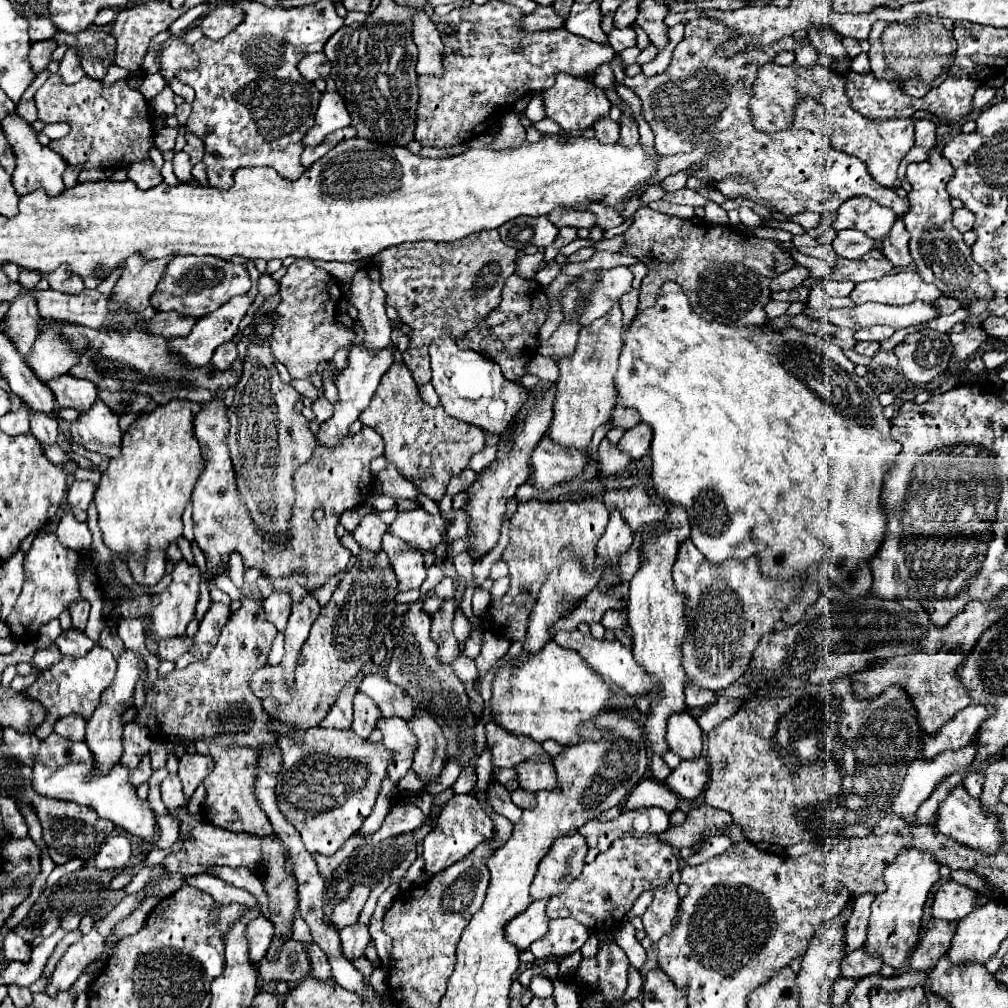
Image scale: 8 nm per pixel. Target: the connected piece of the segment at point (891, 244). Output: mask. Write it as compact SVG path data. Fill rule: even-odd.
M898 218L894 222L892 230L882 240L882 252L894 266L908 266L908 264L912 264L912 256L908 252L908 240L910 240L910 234L908 234L902 218Z

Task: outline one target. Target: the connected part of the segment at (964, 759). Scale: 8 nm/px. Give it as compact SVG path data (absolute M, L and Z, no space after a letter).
M974 740L970 746L966 746L966 748L962 748L962 750L956 750L956 752L948 750L948 752L944 752L944 754L938 754L936 758L916 758L916 760L908 766L906 780L902 782L900 792L898 792L898 796L896 796L894 802L892 802L892 814L896 814L898 818L912 816L912 814L920 808L920 804L932 794L932 790L934 790L944 778L948 778L948 776L952 776L952 774L956 774L956 772L968 770L968 766L970 766L970 764L974 762L974 758L976 758L976 752L978 752L978 742Z

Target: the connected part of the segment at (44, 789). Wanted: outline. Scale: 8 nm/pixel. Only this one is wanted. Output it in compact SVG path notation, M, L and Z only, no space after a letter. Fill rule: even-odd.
M50 734L36 754L32 756L32 788L48 798L68 800L82 806L92 806L100 818L114 822L118 828L124 828L128 834L138 836L140 840L156 840L158 838L158 824L156 816L148 806L148 800L136 798L136 788L128 786L128 770L116 764L108 778L96 778L92 774L92 754L84 742L68 742L58 734Z

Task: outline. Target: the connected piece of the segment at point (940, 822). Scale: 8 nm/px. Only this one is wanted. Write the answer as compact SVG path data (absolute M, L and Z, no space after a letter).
M954 786L948 794L948 798L940 804L936 812L936 822L934 828L942 832L944 836L950 836L958 840L960 844L974 848L974 850L986 850L986 852L996 852L1002 846L1002 836L998 828L996 816L984 816L982 806L978 798L972 798L964 786Z

